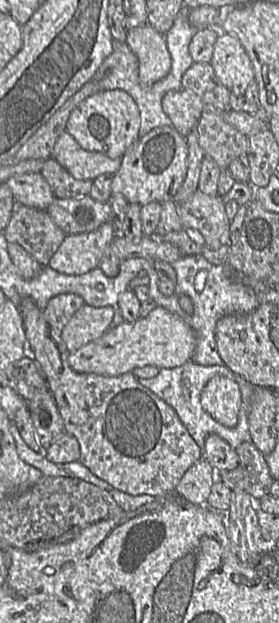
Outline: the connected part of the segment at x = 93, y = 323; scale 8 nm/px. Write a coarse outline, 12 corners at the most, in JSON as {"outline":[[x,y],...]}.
{"outline":[[84,304],[61,331],[69,353],[101,337],[114,307]]}

